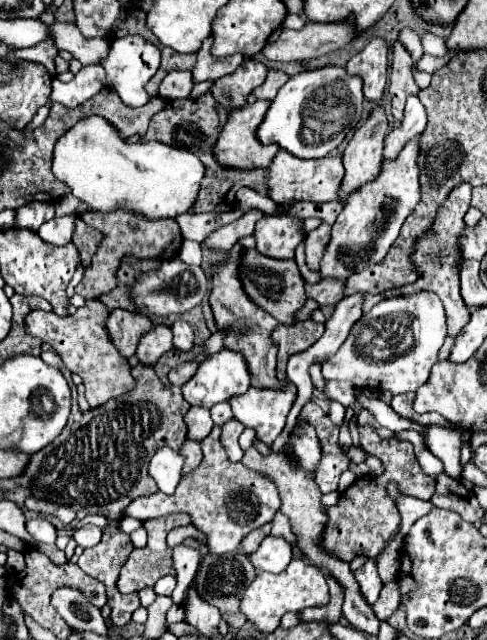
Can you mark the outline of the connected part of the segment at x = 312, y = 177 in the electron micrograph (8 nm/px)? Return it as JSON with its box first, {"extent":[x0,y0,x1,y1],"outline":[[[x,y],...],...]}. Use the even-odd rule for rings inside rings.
{"extent":[267,151,343,203],"outline":[[[277,151],[273,163],[267,167],[267,187],[269,197],[275,203],[289,201],[311,201],[311,203],[327,203],[337,199],[337,187],[341,185],[343,175],[341,155],[329,155],[325,159],[293,159],[293,155],[285,155],[285,151]]]}

